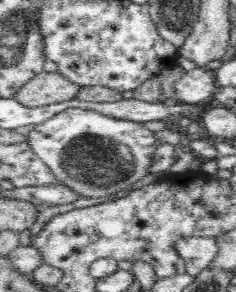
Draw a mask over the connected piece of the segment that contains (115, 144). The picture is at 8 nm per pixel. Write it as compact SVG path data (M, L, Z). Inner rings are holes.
M78 107L67 108L38 124L28 134L28 143L34 154L51 169L51 173L58 179L58 185L71 188L78 198L84 199L101 199L129 191L143 178L149 176L151 164L155 162L155 154L161 146L155 132L147 129L143 123L121 120L96 110Z

